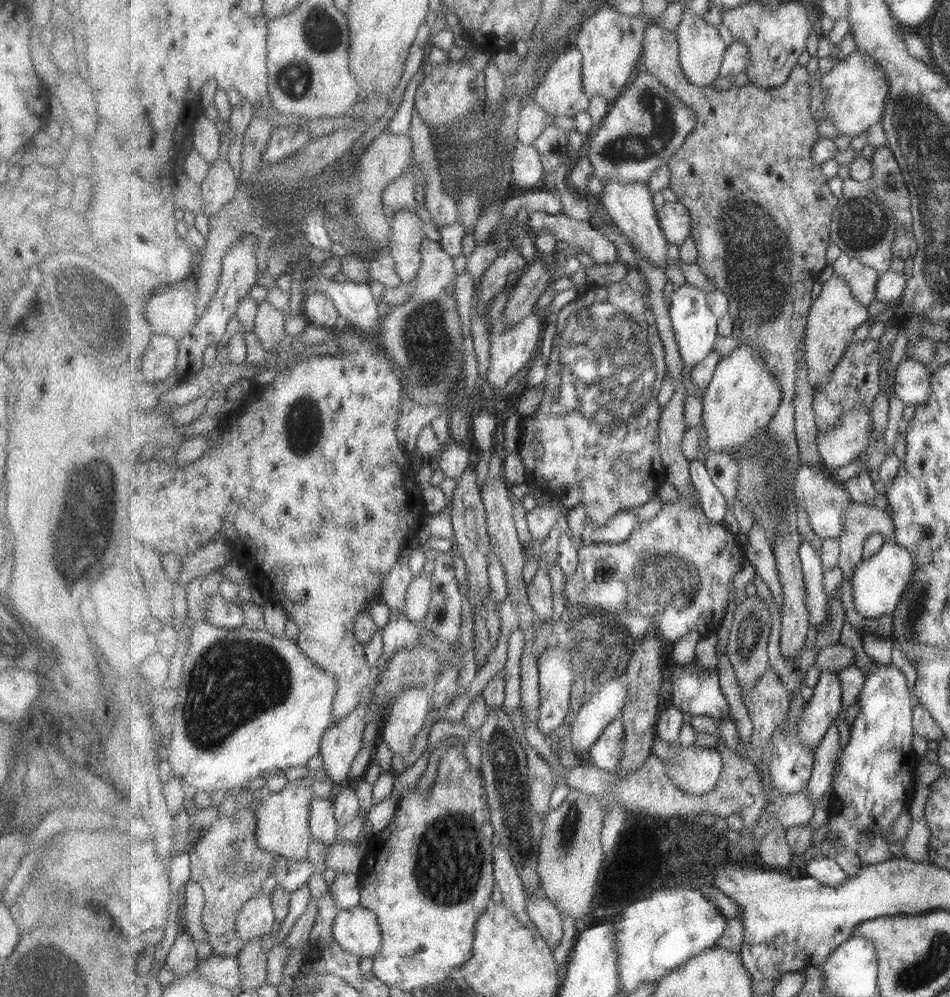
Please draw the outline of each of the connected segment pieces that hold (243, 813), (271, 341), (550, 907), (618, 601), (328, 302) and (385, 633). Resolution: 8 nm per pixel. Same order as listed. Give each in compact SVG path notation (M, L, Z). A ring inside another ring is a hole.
M248 808L238 809L239 824L235 818L218 818L205 831L204 835L189 850L191 864L191 880L200 884L204 894L204 907L202 912L203 928L207 932L207 942L213 946L218 956L234 956L242 952L247 943L237 935L237 918L247 901L261 893L263 882L268 874L250 874L247 852L261 850L256 840L255 810ZM247 828L251 834L247 836ZM235 862L239 862L239 870L235 870Z
M269 300L259 303L253 332L267 351L280 351L279 342L286 335L285 315L286 310L278 310Z
M528 894L527 913L536 928L540 930L543 939L554 951L563 940L562 914L557 905L547 896Z
M679 497L675 504L664 503L661 513L657 518L644 522L643 525L636 529L634 534L631 534L630 540L624 544L606 544L592 543L589 546L583 546L579 550L579 566L578 570L571 575L566 576L566 582L563 586L563 599L567 603L578 604L583 608L601 607L607 612L613 612L615 616L619 616L619 624L621 626L631 626L633 630L637 628L637 636L643 636L645 632L658 632L656 636L661 637L665 642L676 642L683 638L689 632L699 629L701 636L705 636L710 632L716 631L719 628L721 621L725 618L727 606L729 606L729 592L731 592L731 581L733 576L743 568L743 563L747 559L746 552L743 551L737 536L731 534L721 523L715 523L706 516L706 513L701 507L693 507L687 499Z
M321 292L305 294L301 303L301 315L307 322L335 330L339 320L339 309L329 295Z
M394 613L391 621L380 631L383 638L383 660L391 660L397 652L417 646L421 627L415 625L403 613Z

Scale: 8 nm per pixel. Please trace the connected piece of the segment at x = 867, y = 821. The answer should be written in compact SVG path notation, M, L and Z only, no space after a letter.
M891 664L878 665L865 672L865 688L861 690L859 698L859 714L851 725L850 737L845 748L840 750L837 767L834 772L832 796L837 796L843 806L843 814L833 816L828 821L828 834L837 838L832 857L836 858L841 852L858 852L863 838L882 837L888 843L895 826L895 820L909 807L911 799L915 796L915 770L922 763L913 750L915 738L915 691L911 692L907 686L907 678L901 670Z

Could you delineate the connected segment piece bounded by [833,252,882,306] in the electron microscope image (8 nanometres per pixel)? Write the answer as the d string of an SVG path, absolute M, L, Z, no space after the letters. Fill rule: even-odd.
M841 252L833 264L835 274L841 274L851 285L851 291L859 303L869 306L877 300L877 284L882 274L873 267L864 265L861 259L854 259Z

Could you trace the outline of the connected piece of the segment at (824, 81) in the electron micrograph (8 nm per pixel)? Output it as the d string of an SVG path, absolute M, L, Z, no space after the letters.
M853 51L846 59L835 63L827 74L822 75L819 83L821 88L826 89L824 111L839 134L849 136L852 140L882 122L891 85L886 70L869 54Z

